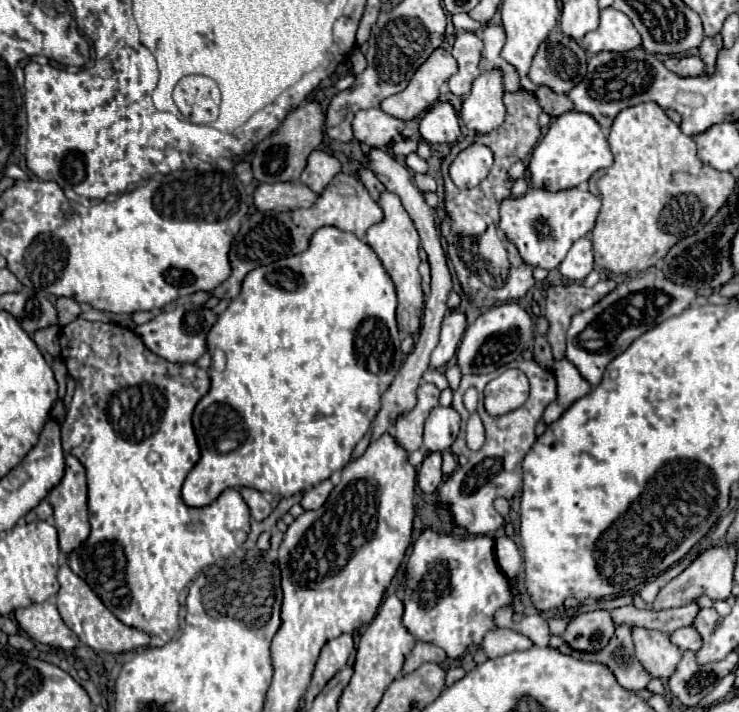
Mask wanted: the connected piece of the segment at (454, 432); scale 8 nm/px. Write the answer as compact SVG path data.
M448 405L448 407L434 407L430 411L430 417L426 419L424 427L424 451L444 451L448 449L460 431L460 413Z

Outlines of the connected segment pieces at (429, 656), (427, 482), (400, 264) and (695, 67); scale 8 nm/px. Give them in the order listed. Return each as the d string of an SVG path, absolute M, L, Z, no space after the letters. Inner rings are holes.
M416 641L414 649L412 649L410 655L406 657L406 663L404 663L402 673L404 673L404 675L406 675L406 673L412 673L412 671L416 671L416 667L420 667L420 665L426 663L426 661L444 663L444 661L446 661L446 653L444 653L440 647L432 645L432 643Z
M428 453L420 471L418 471L418 487L422 493L434 493L442 485L442 455Z
M382 191L378 205L384 211L384 219L378 225L372 225L366 233L366 243L374 249L374 253L378 255L382 267L386 269L386 273L390 275L394 287L396 287L396 295L398 295L398 309L396 309L396 321L398 321L398 329L416 335L420 329L420 319L422 319L422 307L424 307L424 295L422 295L422 287L420 287L420 273L418 273L418 265L420 265L420 257L418 257L418 247L420 247L420 237L418 231L408 215L408 211L402 207L402 201L396 193L390 191Z
M698 55L668 57L668 59L664 59L664 65L666 65L670 71L678 73L678 75L700 75L700 73L706 69L704 61L702 61Z

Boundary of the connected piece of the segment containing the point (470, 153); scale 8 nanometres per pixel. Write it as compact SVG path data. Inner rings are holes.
M472 143L462 149L450 165L450 179L460 189L478 187L492 167L492 151L482 143Z

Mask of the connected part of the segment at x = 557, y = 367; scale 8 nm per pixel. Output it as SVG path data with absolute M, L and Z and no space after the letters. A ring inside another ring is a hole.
M566 357L560 361L554 361L552 371L558 381L558 397L544 411L546 423L556 421L576 399L588 395L592 389L592 385L580 375L580 371Z

